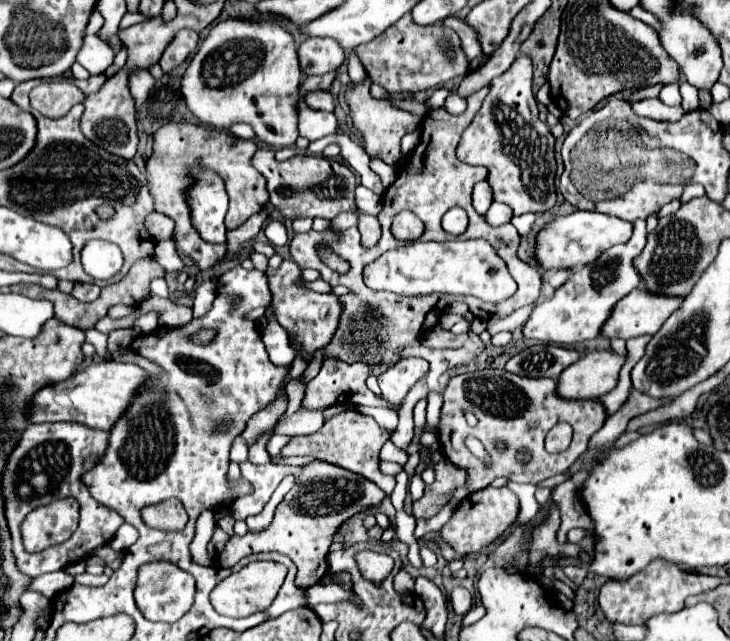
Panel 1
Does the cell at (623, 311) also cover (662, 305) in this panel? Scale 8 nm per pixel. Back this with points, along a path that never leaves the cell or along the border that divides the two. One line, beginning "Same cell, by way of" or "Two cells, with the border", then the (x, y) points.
Same cell, by way of (642, 305)

